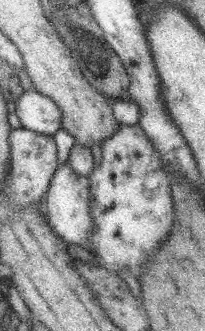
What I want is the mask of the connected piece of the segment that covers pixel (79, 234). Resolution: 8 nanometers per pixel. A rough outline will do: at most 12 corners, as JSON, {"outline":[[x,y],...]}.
{"outline":[[69,163],[47,191],[48,223],[68,244],[93,251],[89,179]]}

